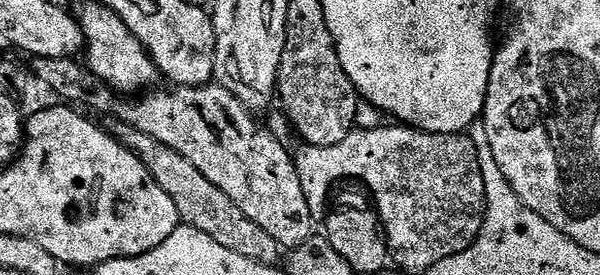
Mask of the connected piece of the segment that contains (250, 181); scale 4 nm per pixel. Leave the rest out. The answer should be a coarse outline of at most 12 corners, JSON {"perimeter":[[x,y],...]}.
{"perimeter":[[74,57],[62,101],[179,152],[282,249],[314,235],[292,153],[229,90],[131,99]]}

